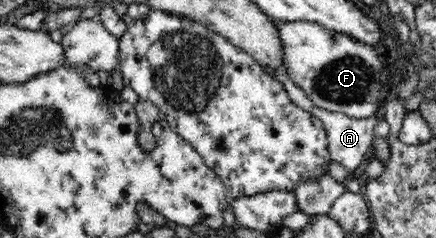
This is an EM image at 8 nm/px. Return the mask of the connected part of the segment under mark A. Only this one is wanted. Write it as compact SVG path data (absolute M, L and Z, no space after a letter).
M265 65L262 67L266 73L284 85L288 92L288 97L292 98L292 101L297 106L300 106L300 108L308 110L318 118L321 118L327 132L329 151L334 162L340 162L342 166L345 166L348 171L352 172L355 168L360 166L363 160L366 160L366 152L368 152L370 146L372 146L374 128L376 128L380 122L386 120L386 111L380 111L380 114L370 114L370 116L364 116L364 118L350 118L349 116L342 114L342 112L328 112L326 110L318 109L312 106L312 103L308 102L306 95L304 95L300 88L296 87L295 84L292 84L292 80L288 78L288 74L286 74L286 70L282 68L282 65L279 65L278 67Z

